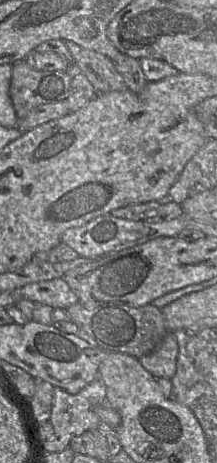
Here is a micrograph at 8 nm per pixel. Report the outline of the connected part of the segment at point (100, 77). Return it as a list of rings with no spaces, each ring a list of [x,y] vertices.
[[[64,41],[73,57],[71,71],[80,70],[93,85],[96,95],[127,90],[122,75],[114,62],[96,51],[83,48],[73,41]]]

